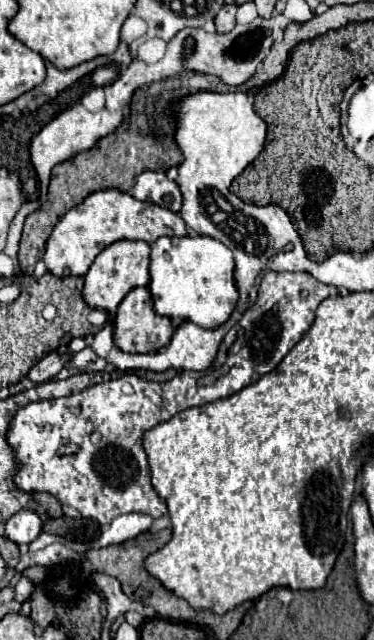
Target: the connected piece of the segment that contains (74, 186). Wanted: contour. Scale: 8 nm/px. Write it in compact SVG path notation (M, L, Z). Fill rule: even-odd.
M181 72L177 76L163 78L149 86L143 86L135 92L131 102L131 116L123 120L123 124L109 136L101 138L91 150L77 154L71 160L65 160L53 168L51 184L49 184L49 198L47 204L27 216L21 248L19 248L19 266L25 274L33 274L37 260L45 252L45 242L51 236L53 226L69 212L73 206L81 204L91 192L117 188L121 192L129 192L133 182L141 170L169 170L183 162L183 154L175 144L175 124L171 120L171 106L177 98L183 98L197 90L211 90L211 92L233 92L235 86L227 86L217 76L201 74L201 72ZM139 150L149 150L149 154L141 154Z

